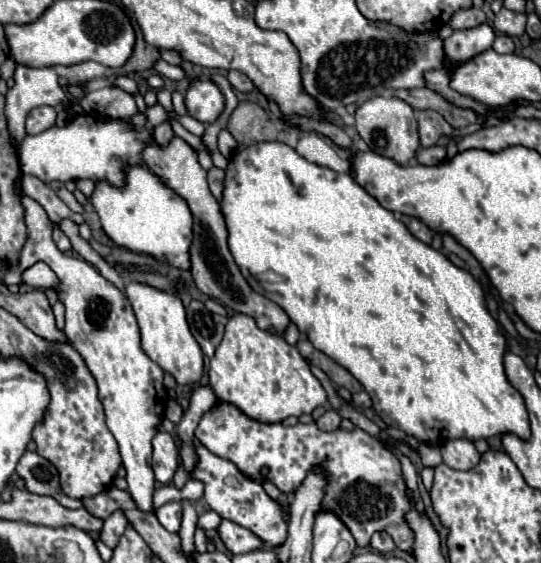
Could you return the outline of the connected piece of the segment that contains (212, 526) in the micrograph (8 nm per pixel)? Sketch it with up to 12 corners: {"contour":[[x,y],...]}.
{"contour":[[212,510],[198,518],[198,526],[216,530],[222,518]]}

